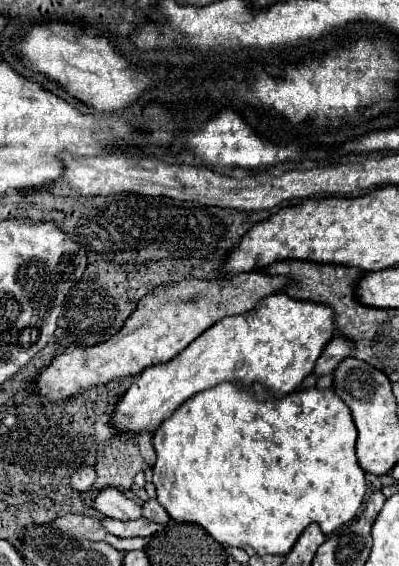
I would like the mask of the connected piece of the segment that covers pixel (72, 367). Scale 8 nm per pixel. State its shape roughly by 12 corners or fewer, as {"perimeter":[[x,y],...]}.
{"perimeter":[[186,278],[138,300],[106,342],[68,346],[34,378],[70,400],[172,360],[288,280]]}

